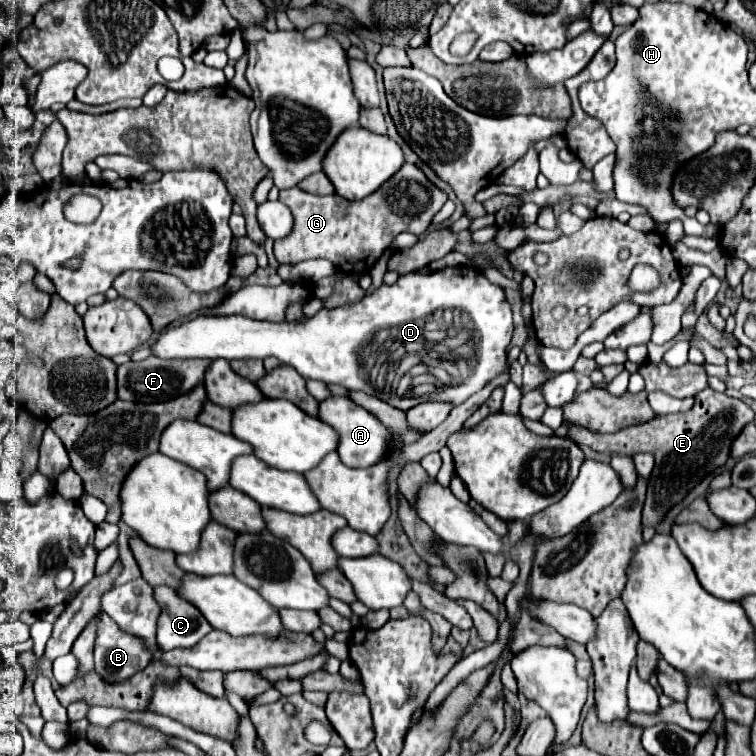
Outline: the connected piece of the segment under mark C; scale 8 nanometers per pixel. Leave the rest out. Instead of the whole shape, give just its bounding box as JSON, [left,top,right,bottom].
[154,586,212,650]

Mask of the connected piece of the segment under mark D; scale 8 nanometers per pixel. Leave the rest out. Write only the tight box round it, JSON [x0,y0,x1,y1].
[150,266,512,412]

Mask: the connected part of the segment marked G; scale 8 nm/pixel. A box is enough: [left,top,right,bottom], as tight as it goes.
[273,164,448,276]

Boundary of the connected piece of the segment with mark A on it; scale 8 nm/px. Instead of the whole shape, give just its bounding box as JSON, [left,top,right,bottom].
[318,396,390,468]

